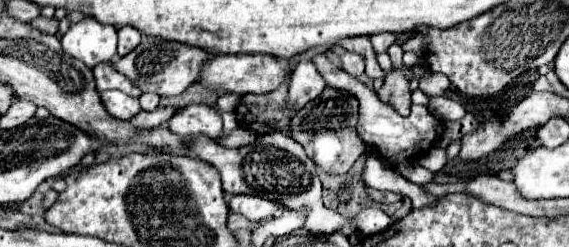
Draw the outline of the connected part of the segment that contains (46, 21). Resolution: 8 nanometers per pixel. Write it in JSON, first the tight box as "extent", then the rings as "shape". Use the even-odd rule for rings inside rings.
{"extent":[30,16,58,34],"shape":[[[38,16],[30,22],[32,28],[38,28],[42,30],[44,34],[56,34],[58,32],[58,20],[56,18],[44,18],[44,16]]]}

